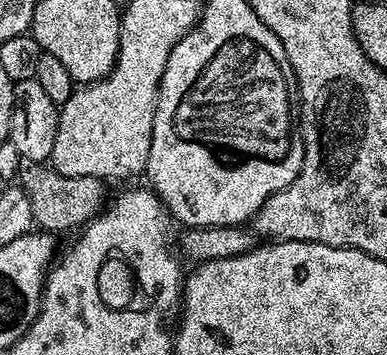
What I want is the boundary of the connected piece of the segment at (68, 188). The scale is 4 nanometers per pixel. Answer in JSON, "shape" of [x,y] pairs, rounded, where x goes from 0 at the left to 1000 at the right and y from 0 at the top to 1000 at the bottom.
{"shape":[[[80,462],[57,476],[54,527],[75,558],[75,580],[85,580],[90,631],[109,651],[134,659],[173,654],[181,642],[212,645],[271,586],[266,572],[271,518],[253,496],[163,496],[129,468]]]}

